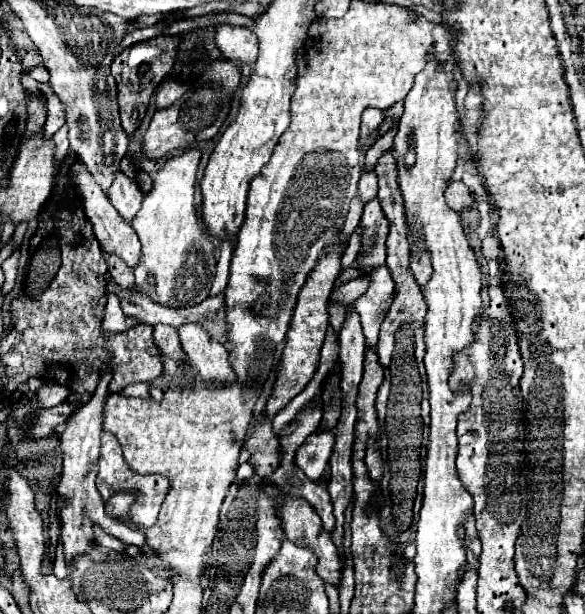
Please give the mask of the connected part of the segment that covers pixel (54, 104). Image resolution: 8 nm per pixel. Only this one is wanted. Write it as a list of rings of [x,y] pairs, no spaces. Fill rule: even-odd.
[[[38,83],[38,89],[47,97],[47,119],[44,124],[44,138],[51,138],[65,123],[65,109],[48,83]]]

